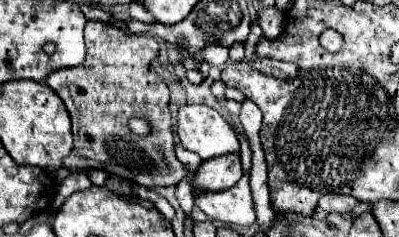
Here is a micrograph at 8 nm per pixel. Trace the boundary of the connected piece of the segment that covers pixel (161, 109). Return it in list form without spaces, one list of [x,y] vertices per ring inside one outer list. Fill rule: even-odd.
[[[87,21],[85,45],[87,59],[83,65],[59,69],[47,79],[47,85],[63,99],[73,123],[75,143],[63,165],[75,169],[77,157],[83,159],[77,161],[79,167],[103,169],[147,189],[177,187],[189,177],[189,169],[175,157],[169,89],[161,77],[149,69],[151,61],[159,55],[157,39],[147,35],[125,35],[109,23]],[[133,117],[145,117],[149,121],[151,131],[147,137],[133,135],[129,129]],[[167,153],[173,153],[173,161],[167,159]]]

